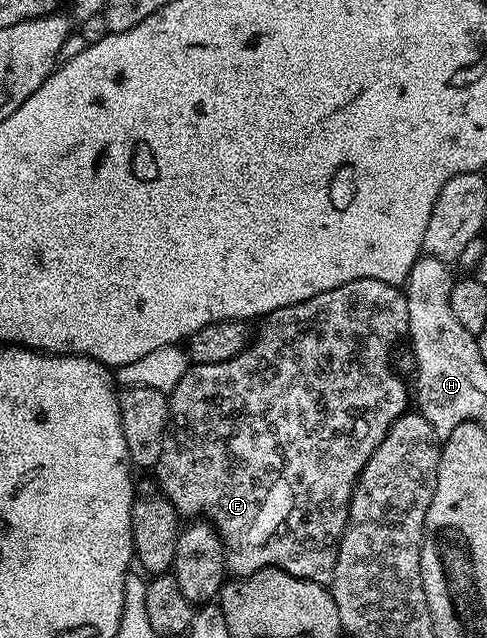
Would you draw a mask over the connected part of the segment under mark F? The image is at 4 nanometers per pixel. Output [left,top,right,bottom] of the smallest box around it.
[153,278,409,583]

